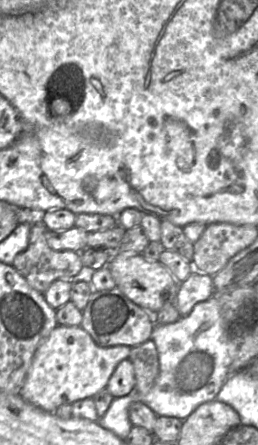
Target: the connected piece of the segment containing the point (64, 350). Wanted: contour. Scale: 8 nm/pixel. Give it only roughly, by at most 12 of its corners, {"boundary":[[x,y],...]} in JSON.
{"boundary":[[57,325],[19,395],[47,412],[105,389],[131,348]]}

